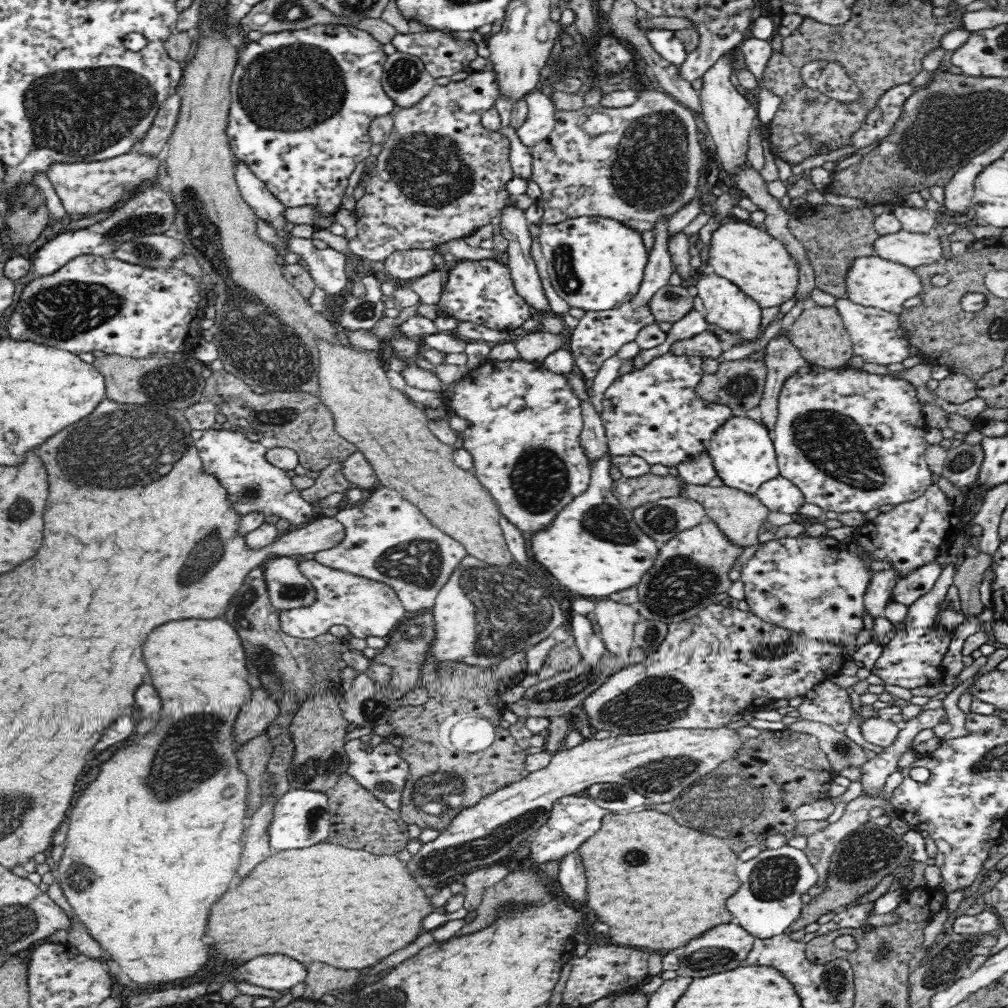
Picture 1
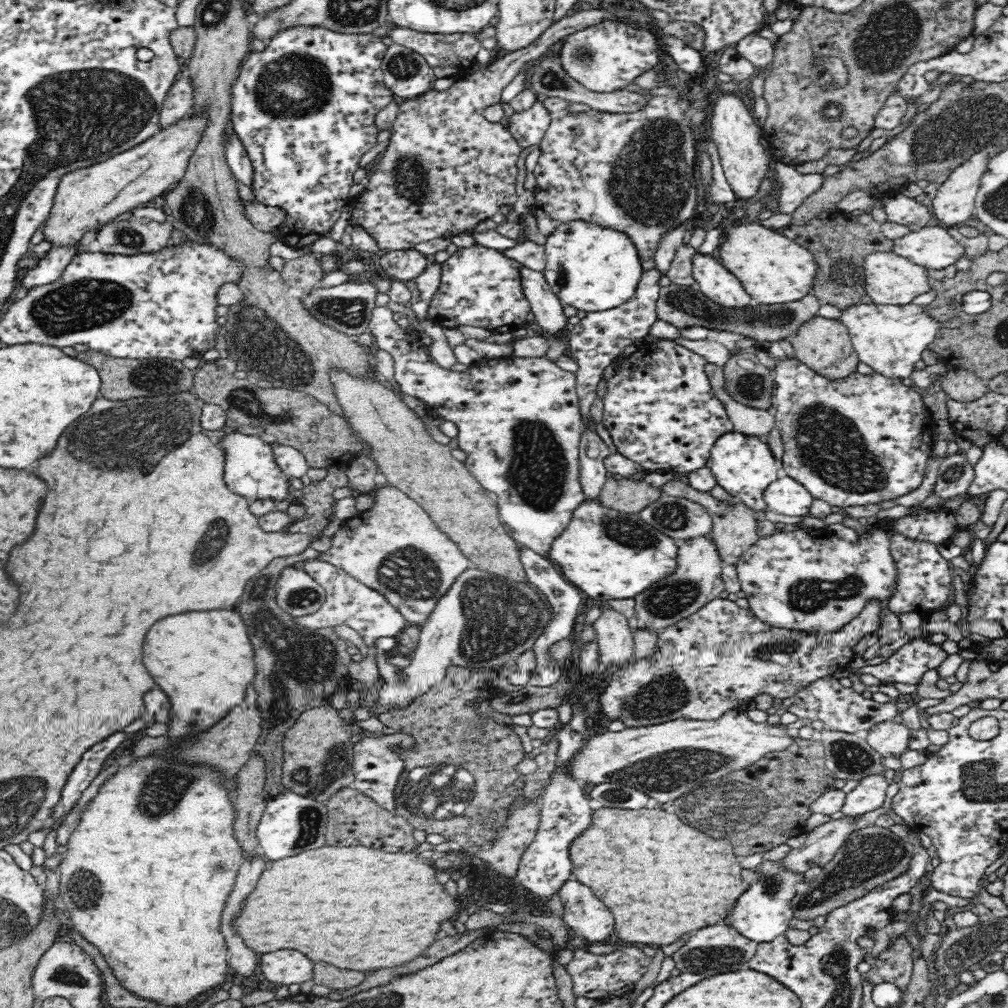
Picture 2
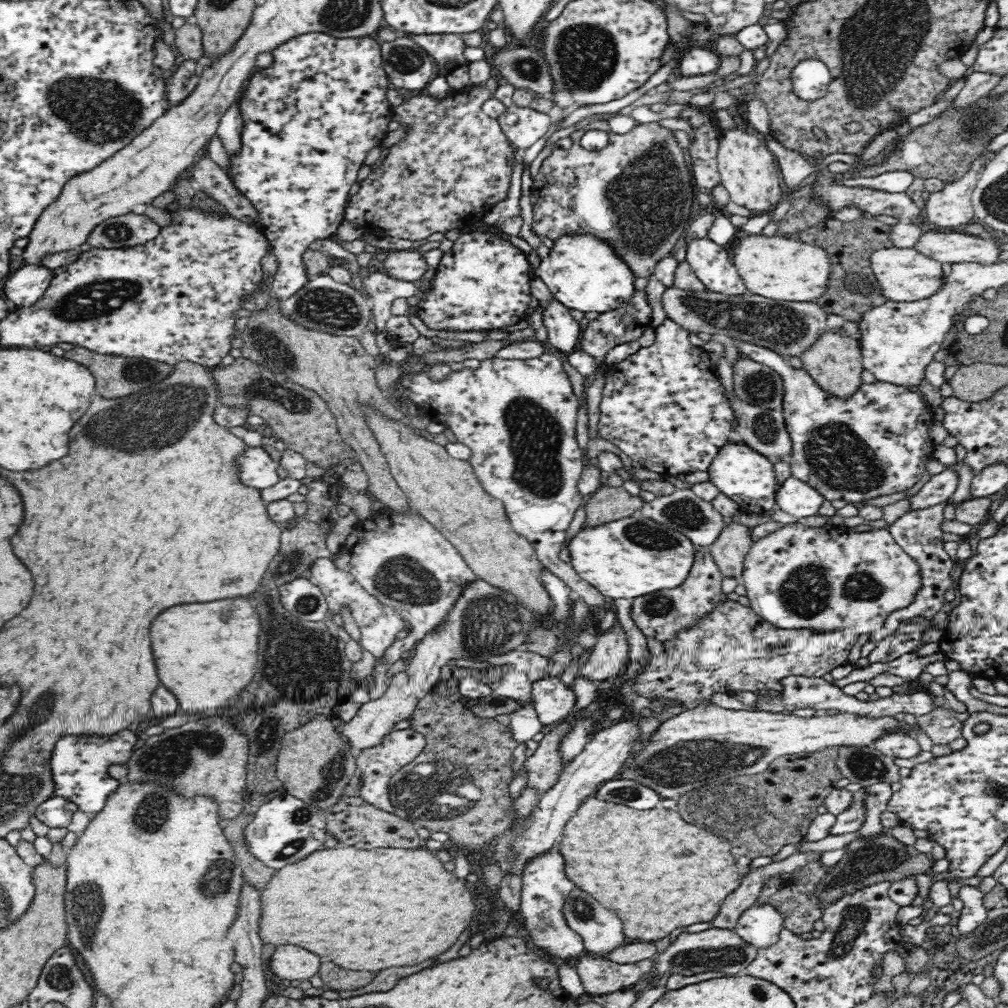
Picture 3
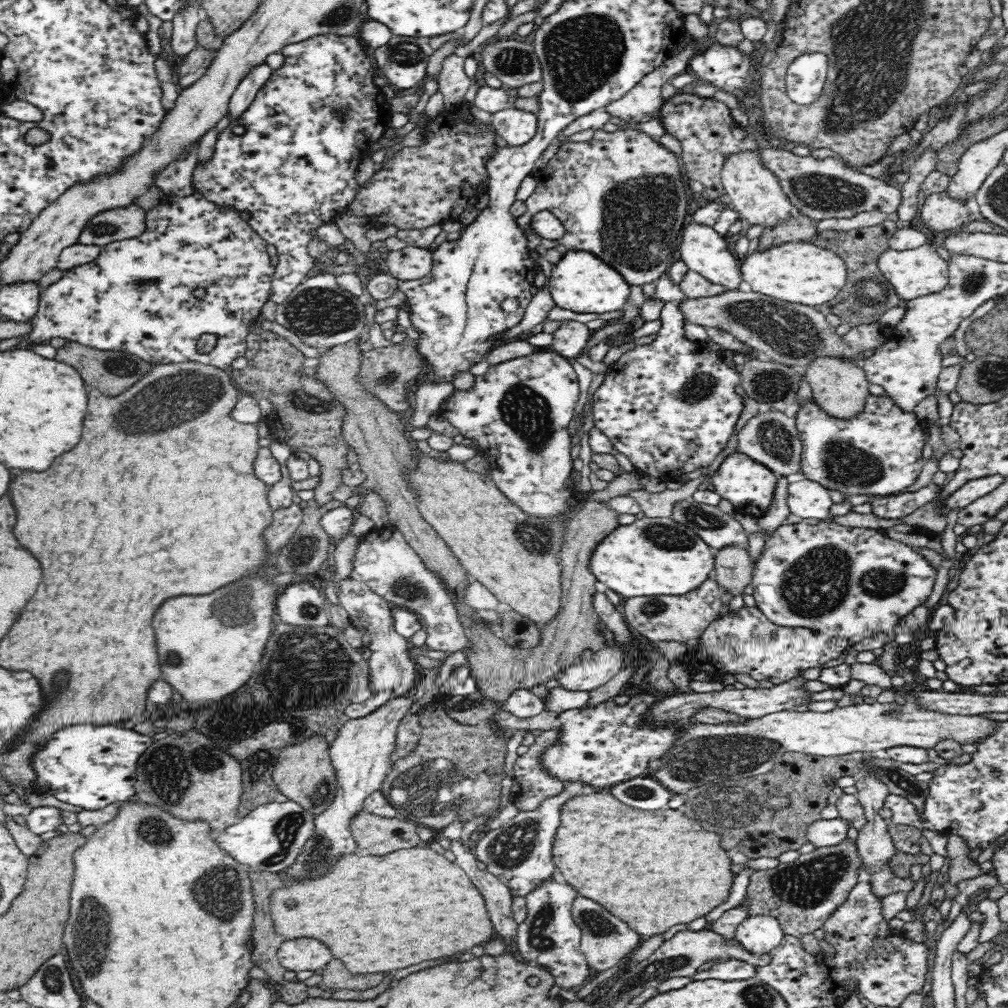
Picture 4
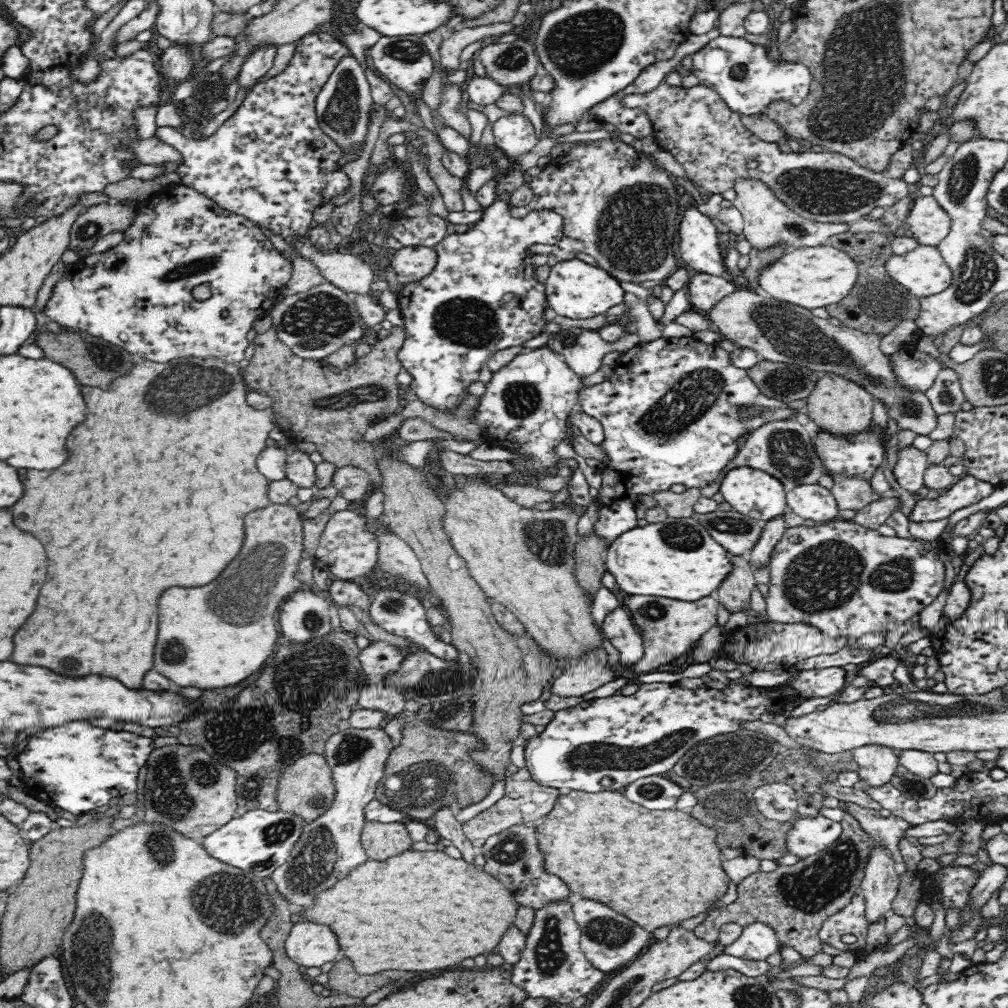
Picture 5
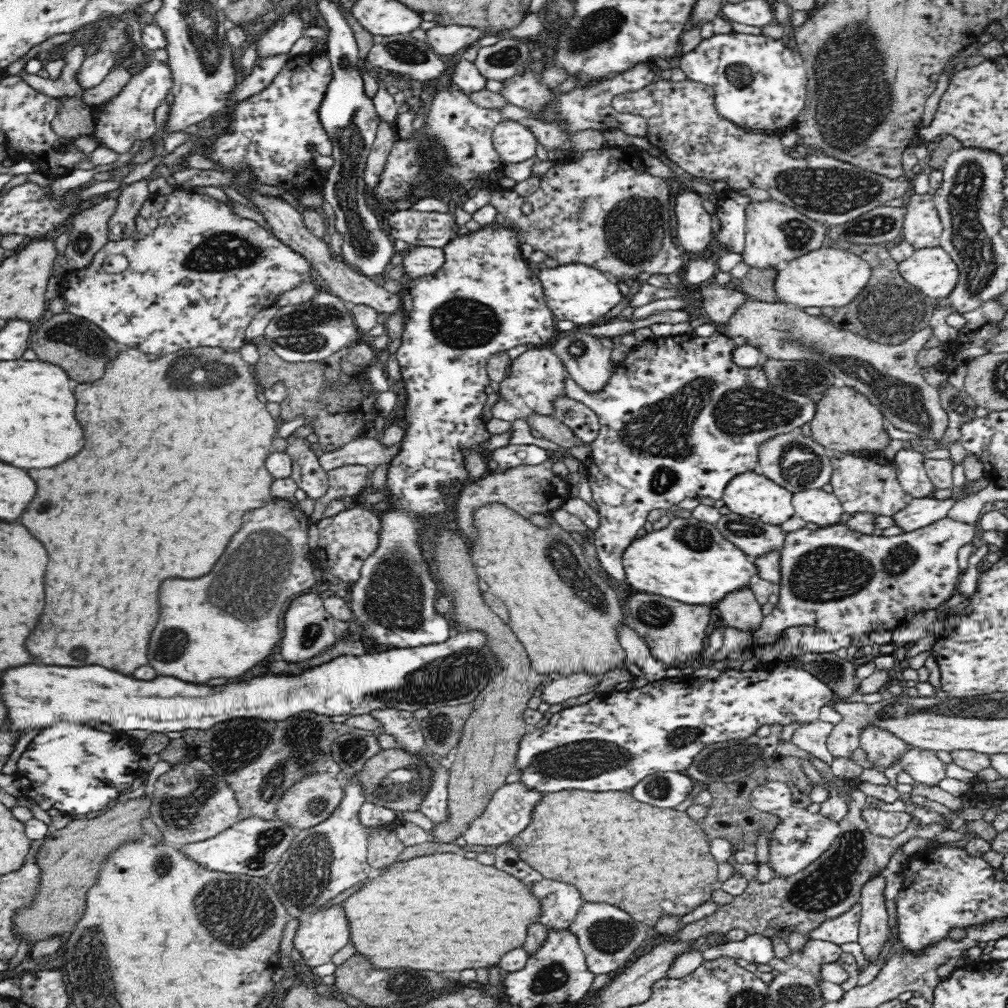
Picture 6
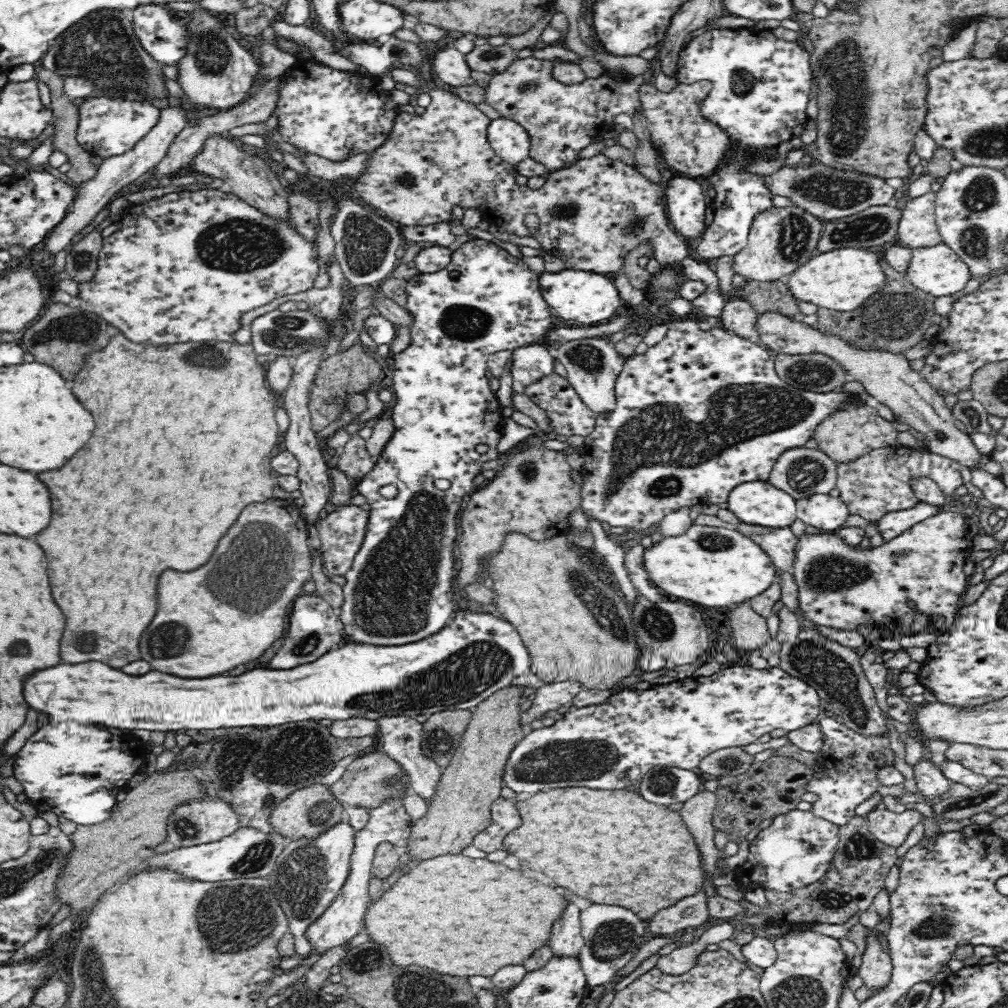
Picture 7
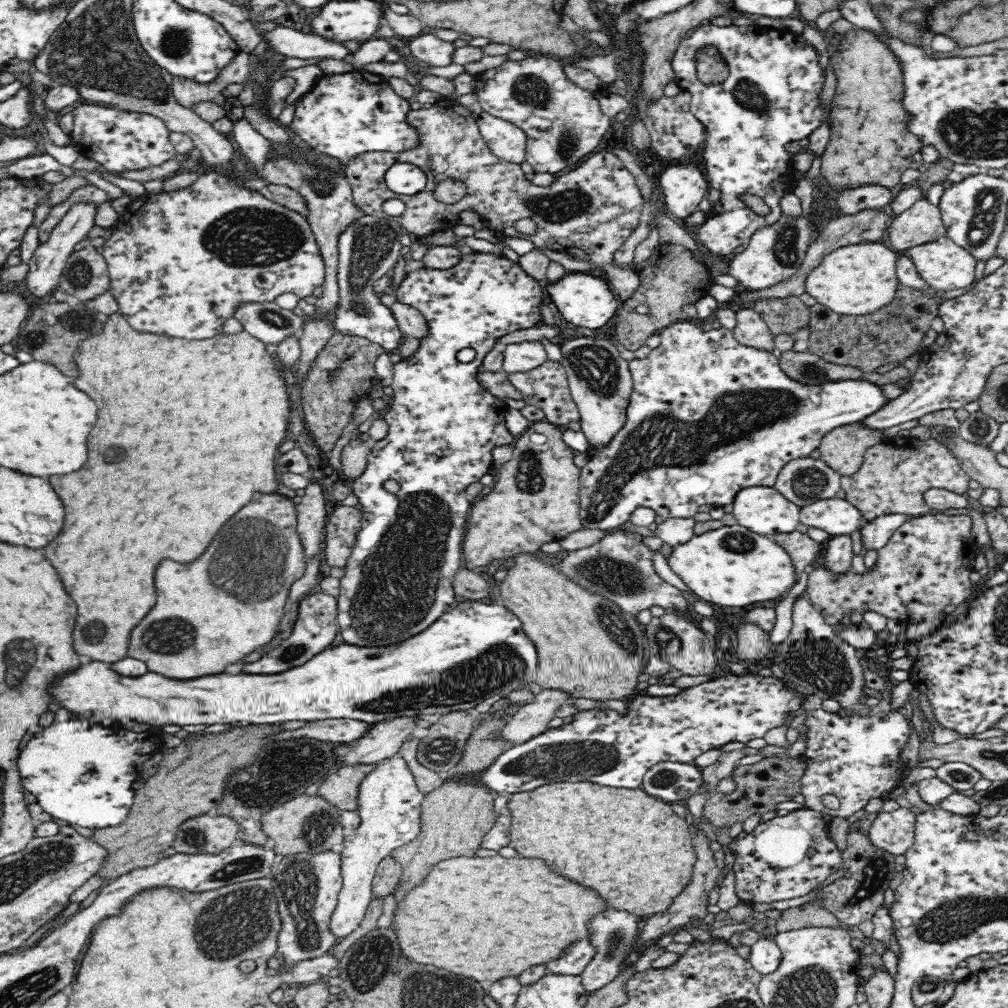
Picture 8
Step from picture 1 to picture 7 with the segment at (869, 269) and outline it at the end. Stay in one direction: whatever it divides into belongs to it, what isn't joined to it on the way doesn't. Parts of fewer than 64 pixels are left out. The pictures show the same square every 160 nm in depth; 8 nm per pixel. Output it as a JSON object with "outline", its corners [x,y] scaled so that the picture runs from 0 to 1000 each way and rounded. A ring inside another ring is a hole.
{"outline":[[[933,241],[906,247],[898,274],[909,286],[932,295],[958,286],[962,269],[946,248]]]}

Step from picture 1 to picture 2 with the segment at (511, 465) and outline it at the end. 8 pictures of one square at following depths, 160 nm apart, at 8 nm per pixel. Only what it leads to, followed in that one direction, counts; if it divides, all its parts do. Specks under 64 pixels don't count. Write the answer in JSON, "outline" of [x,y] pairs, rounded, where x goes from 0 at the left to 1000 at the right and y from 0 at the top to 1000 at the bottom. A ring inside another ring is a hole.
{"outline":[[[375,304],[370,308],[369,317],[367,317],[366,329],[373,334],[375,345],[387,350],[391,358],[392,377],[397,382],[397,386],[401,391],[409,393],[412,396],[419,397],[422,400],[425,411],[446,417],[454,423],[454,440],[456,446],[463,450],[461,457],[462,464],[466,470],[479,482],[480,485],[491,489],[494,497],[494,506],[497,520],[500,522],[502,529],[512,539],[524,542],[526,546],[530,546],[532,550],[544,552],[546,540],[550,538],[550,534],[554,534],[556,530],[563,523],[565,514],[572,502],[580,496],[579,485],[575,478],[574,451],[576,449],[576,433],[581,427],[580,415],[574,404],[574,393],[572,392],[571,382],[572,375],[570,370],[562,369],[558,365],[552,363],[550,358],[543,354],[538,355],[514,355],[504,354],[502,356],[482,356],[478,355],[471,363],[466,363],[460,369],[449,369],[447,366],[438,365],[435,360],[428,357],[424,344],[416,337],[417,330],[411,327],[399,326],[392,318],[390,310],[383,304]]]}

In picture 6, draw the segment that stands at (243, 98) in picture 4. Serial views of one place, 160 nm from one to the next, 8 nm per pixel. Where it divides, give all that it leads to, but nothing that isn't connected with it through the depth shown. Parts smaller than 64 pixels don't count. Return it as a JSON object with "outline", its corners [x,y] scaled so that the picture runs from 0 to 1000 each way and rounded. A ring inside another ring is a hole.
{"outline":[[[295,13],[286,14],[280,21],[266,29],[254,43],[256,60],[286,54],[296,38],[301,36],[302,29],[302,24]]]}

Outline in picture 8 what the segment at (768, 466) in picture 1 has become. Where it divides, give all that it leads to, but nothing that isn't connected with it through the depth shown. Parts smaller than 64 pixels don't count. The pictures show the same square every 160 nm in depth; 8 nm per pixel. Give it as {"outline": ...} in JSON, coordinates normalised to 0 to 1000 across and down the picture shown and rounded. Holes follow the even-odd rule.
{"outline":[[[767,482],[736,484],[726,497],[731,520],[759,532],[790,527],[794,503]]]}

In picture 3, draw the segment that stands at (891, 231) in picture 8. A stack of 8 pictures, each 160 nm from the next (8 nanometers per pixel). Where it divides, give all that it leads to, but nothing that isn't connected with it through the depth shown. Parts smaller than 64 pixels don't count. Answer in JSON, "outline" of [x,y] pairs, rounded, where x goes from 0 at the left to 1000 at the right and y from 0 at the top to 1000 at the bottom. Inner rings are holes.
{"outline":[[[979,151],[966,157],[960,169],[951,179],[938,182],[933,190],[923,192],[917,202],[921,220],[935,226],[948,226],[967,217],[964,192],[969,185],[971,173],[986,151]]]}

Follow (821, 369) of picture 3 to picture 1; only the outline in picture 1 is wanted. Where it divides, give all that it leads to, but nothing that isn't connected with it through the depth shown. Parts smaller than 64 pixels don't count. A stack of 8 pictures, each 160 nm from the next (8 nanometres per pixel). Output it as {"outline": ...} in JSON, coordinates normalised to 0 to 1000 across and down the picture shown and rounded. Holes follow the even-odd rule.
{"outline":[[[804,300],[789,318],[783,334],[803,361],[823,367],[840,363],[841,357],[848,351],[846,339],[837,324],[836,315],[827,302],[813,303]]]}

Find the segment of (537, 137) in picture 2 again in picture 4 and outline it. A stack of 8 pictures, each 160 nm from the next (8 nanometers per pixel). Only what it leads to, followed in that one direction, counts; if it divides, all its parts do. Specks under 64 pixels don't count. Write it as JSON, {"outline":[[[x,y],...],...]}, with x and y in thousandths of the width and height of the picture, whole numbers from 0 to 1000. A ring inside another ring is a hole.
{"outline":[[[509,106],[488,113],[487,122],[492,128],[491,131],[500,137],[506,146],[522,143],[534,130],[532,113]]]}

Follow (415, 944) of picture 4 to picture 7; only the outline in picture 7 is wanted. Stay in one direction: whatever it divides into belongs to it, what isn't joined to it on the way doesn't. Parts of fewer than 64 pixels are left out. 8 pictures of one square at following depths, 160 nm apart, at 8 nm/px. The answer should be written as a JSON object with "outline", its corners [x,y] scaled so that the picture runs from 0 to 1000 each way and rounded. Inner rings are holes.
{"outline":[[[457,846],[439,847],[412,855],[405,867],[397,869],[379,891],[369,893],[359,909],[360,924],[369,935],[385,940],[387,952],[393,958],[421,958],[446,968],[488,968],[504,956],[518,956],[528,944],[540,938],[546,931],[546,919],[556,911],[562,893],[556,883],[520,869],[516,863],[506,863],[481,851],[462,850]]]}

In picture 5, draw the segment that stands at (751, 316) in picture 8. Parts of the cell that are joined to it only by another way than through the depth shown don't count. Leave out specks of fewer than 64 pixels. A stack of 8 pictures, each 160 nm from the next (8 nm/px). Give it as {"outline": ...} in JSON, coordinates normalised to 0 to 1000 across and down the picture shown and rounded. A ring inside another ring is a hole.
{"outline":[[[692,269],[681,282],[681,288],[685,292],[685,304],[693,310],[704,308],[712,298],[726,292],[730,287],[725,279]]]}

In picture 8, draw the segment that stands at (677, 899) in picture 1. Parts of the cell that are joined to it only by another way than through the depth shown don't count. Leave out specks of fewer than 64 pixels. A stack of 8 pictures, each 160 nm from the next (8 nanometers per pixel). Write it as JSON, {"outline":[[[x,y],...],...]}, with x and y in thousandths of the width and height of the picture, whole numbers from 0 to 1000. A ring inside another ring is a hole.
{"outline":[[[555,776],[543,778],[533,783],[508,789],[502,803],[508,809],[506,819],[506,833],[514,845],[514,849],[520,851],[536,851],[540,853],[546,863],[552,867],[569,873],[581,881],[591,883],[591,887],[607,901],[611,903],[621,903],[632,909],[644,909],[663,903],[669,891],[671,891],[685,875],[688,868],[688,859],[690,855],[690,846],[688,838],[687,825],[685,825],[686,813],[669,808],[664,797],[651,791],[641,788],[637,782],[632,783],[611,783],[602,780],[595,780],[586,776]]]}

